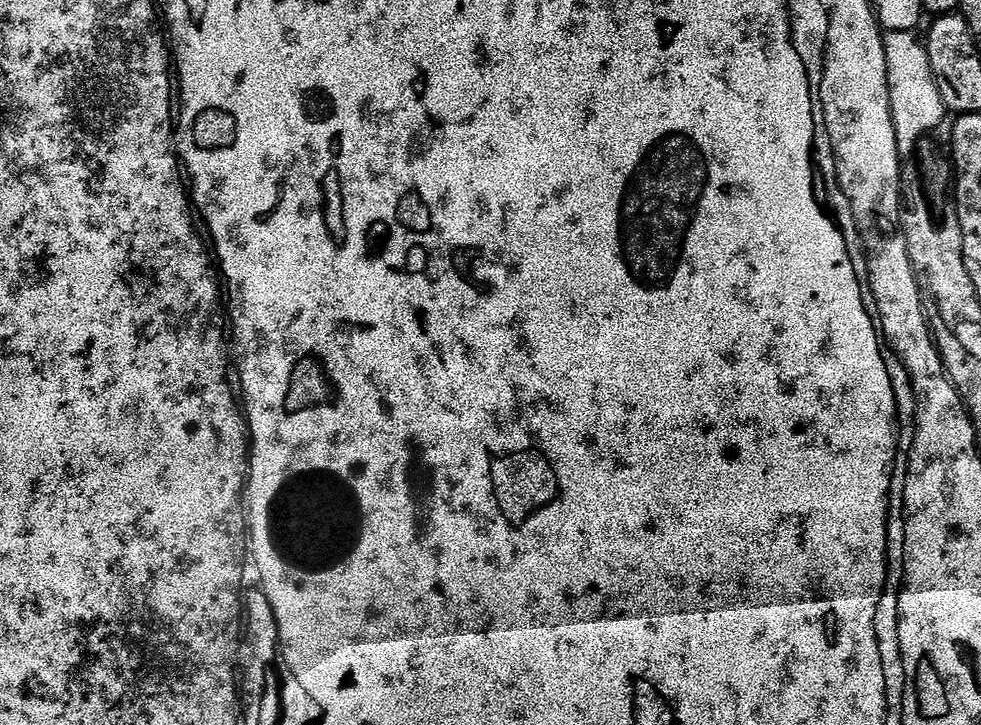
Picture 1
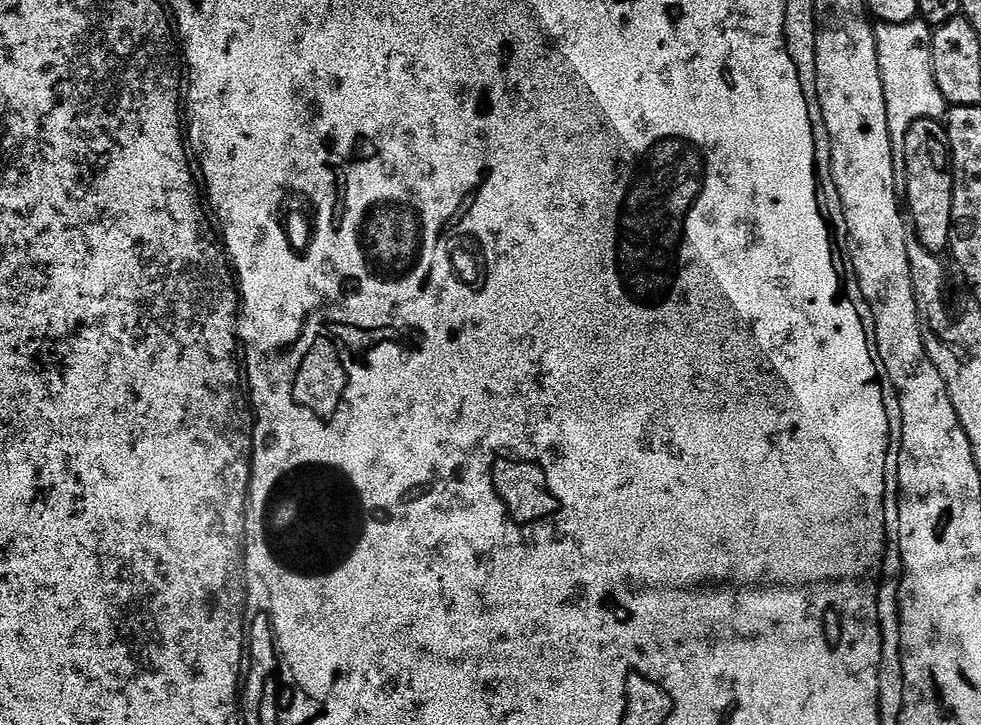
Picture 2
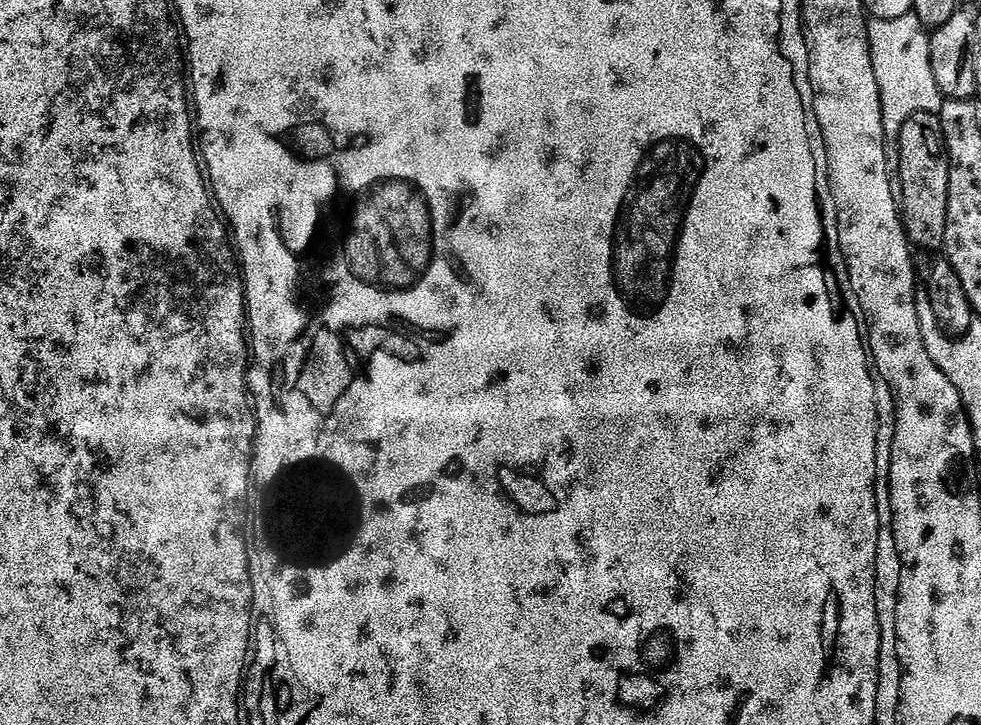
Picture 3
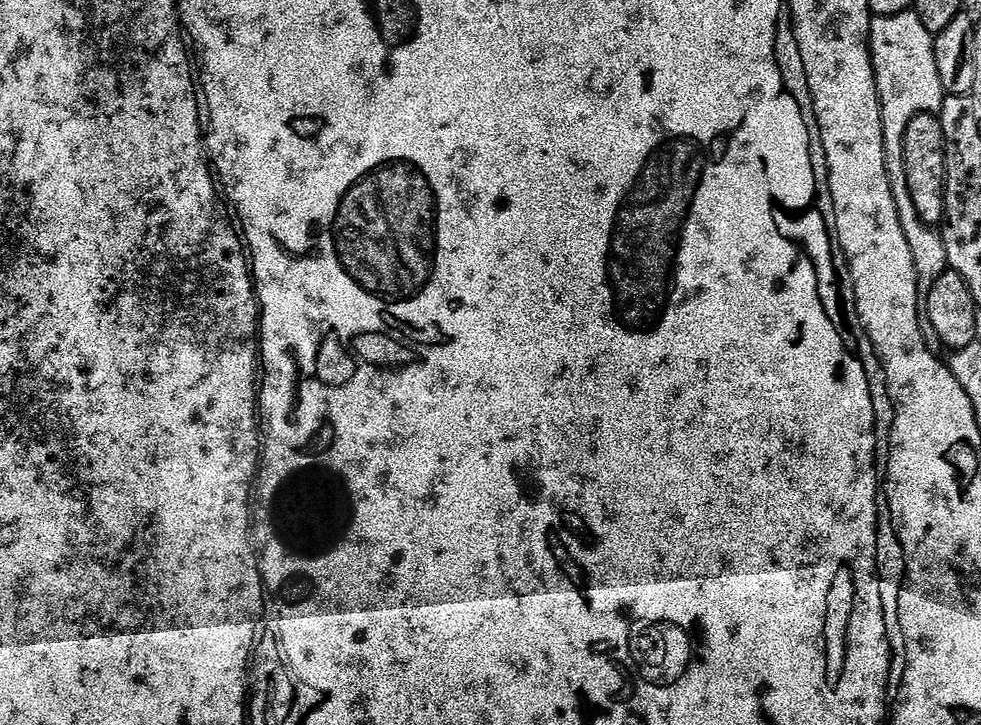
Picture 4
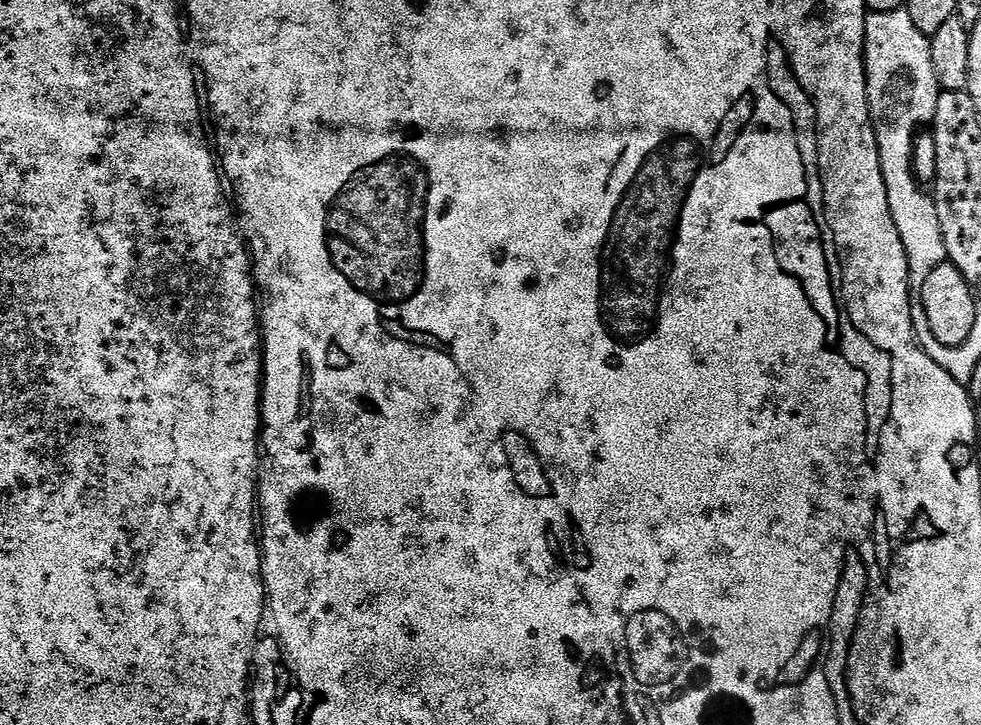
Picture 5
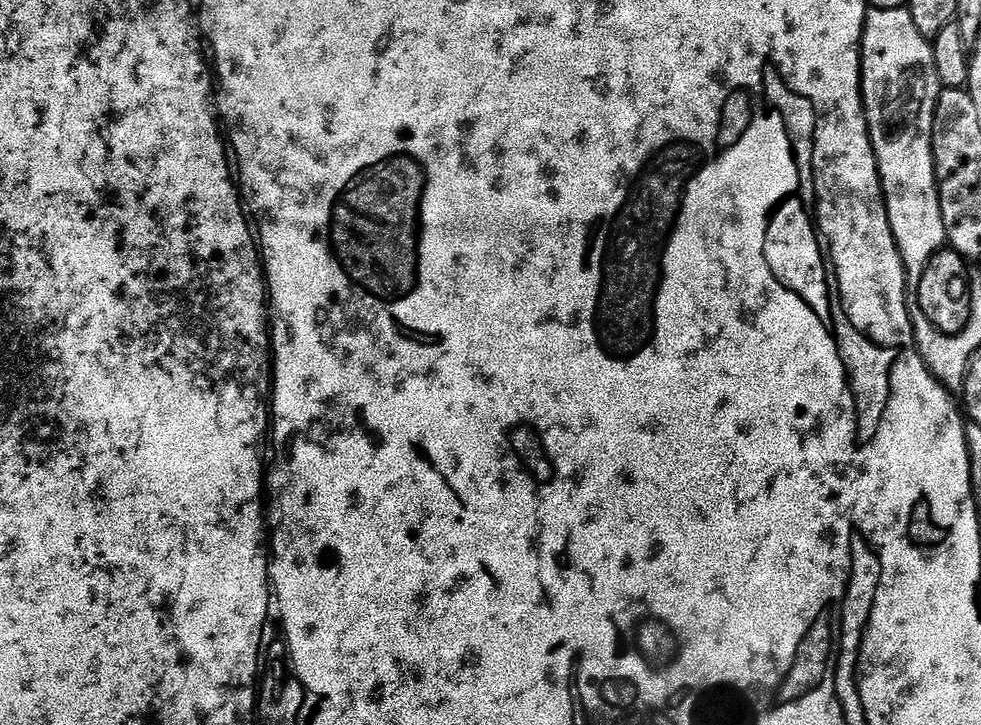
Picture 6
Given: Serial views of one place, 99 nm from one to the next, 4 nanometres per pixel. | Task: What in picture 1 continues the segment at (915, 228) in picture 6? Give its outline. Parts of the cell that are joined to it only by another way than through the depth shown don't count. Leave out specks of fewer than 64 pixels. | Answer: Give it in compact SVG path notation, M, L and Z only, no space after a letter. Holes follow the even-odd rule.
M884 32L884 49L888 67L888 89L892 121L898 126L904 124L940 124L946 117L944 99L936 85L930 66L928 46L923 39L911 32Z

